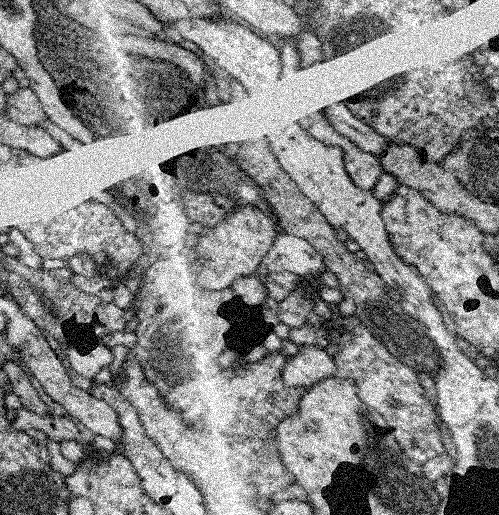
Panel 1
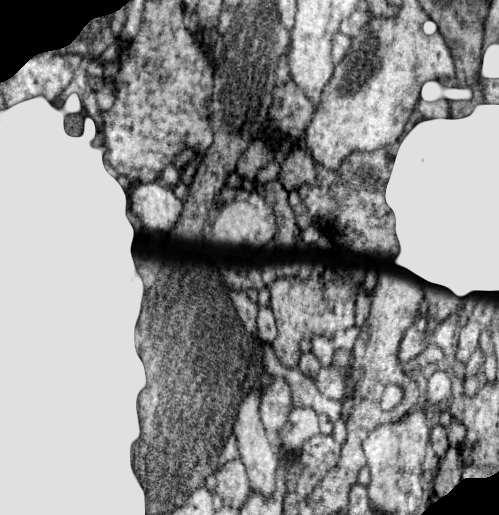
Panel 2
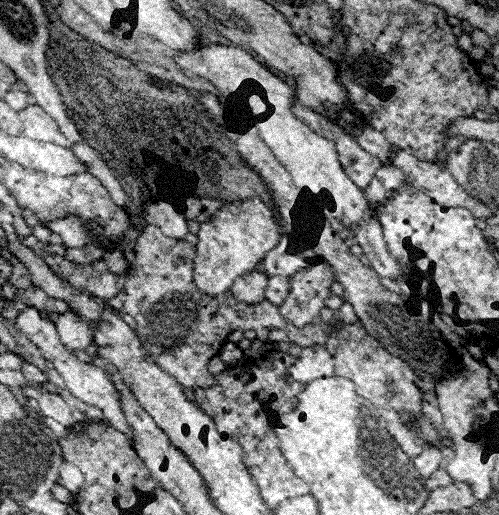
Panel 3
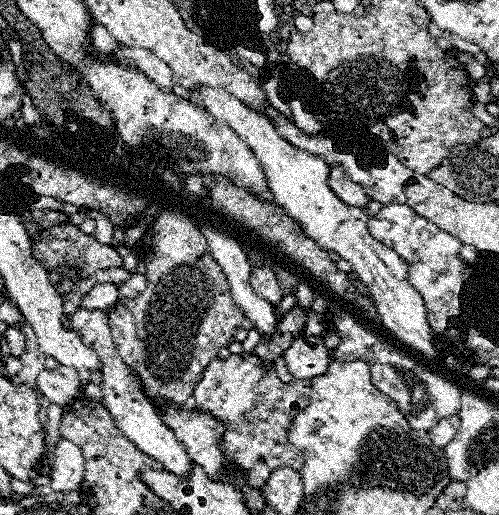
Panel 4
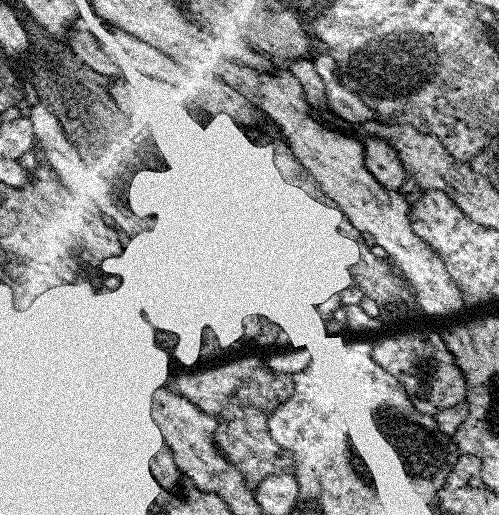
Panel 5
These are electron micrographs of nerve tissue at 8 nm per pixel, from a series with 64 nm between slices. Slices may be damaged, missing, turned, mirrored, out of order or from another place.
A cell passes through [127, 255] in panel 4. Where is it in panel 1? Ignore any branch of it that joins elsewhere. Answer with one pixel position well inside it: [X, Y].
[123, 298]

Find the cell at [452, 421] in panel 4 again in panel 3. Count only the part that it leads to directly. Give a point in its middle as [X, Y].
[430, 461]

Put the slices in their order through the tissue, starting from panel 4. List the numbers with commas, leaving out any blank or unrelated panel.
4, 5, 1, 3, 2

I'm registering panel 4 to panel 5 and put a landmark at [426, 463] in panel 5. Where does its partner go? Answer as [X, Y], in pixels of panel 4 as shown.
[417, 480]

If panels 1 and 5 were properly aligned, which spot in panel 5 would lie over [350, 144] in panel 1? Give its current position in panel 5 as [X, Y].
[370, 139]

